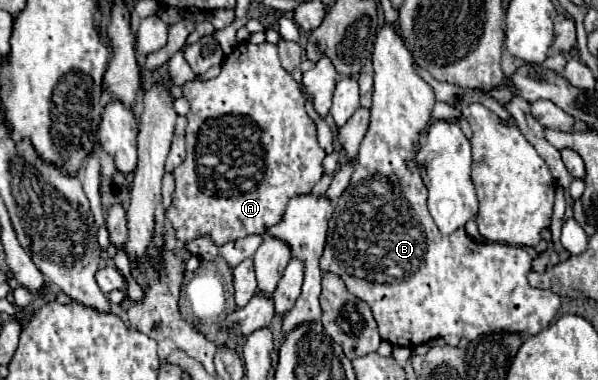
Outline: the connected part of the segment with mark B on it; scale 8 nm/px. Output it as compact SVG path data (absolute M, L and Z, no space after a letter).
M383 26L377 34L373 50L375 90L371 106L371 124L361 142L357 168L351 184L339 196L331 216L327 246L321 256L321 270L337 274L347 290L369 304L379 326L381 340L393 346L417 348L435 338L457 346L459 338L475 340L483 334L511 332L521 336L535 336L557 314L561 300L551 290L531 288L527 274L531 270L531 256L521 246L511 244L481 244L465 234L463 228L451 236L443 236L427 210L427 188L419 174L415 154L419 150L421 134L431 124L431 110L435 94L413 70L413 58L405 48L401 36L391 26Z

